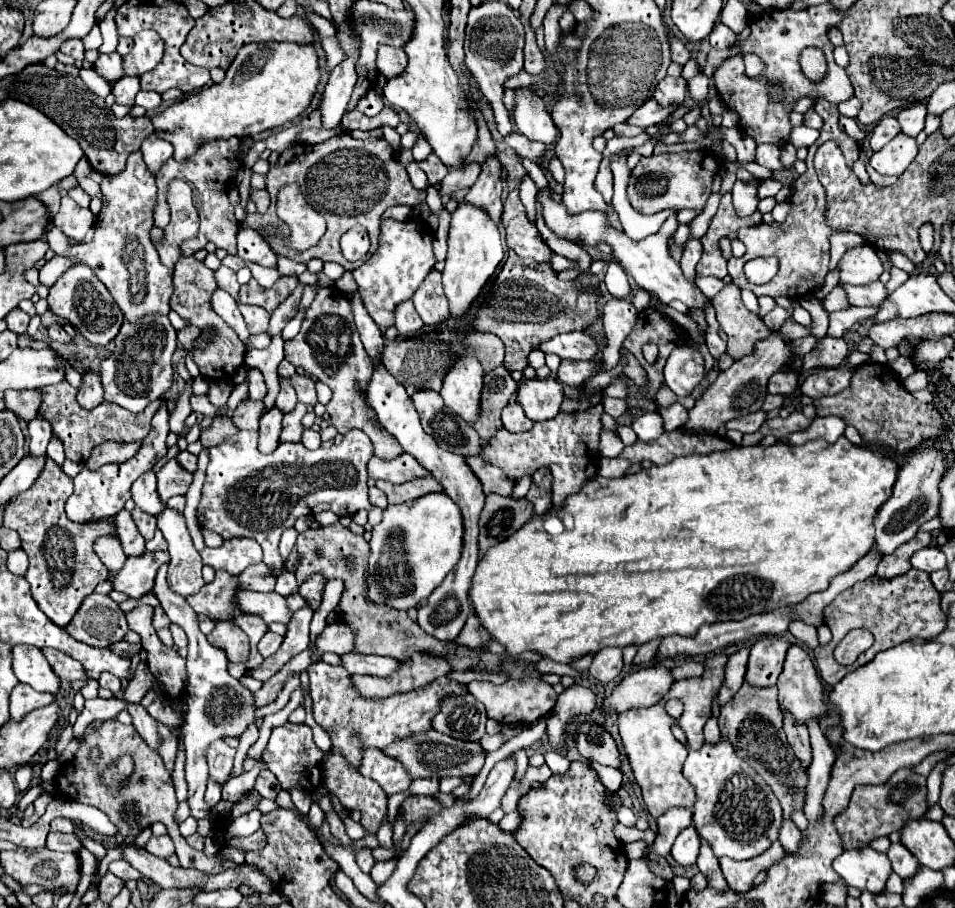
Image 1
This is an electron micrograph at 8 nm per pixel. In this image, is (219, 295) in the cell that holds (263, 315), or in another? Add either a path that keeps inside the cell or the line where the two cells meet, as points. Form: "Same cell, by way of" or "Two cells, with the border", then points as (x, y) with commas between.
Two cells, with the border (238, 301), (238, 307), (240, 308), (240, 311), (242, 312), (244, 319), (246, 320), (246, 325), (248, 326), (248, 331), (251, 333), (251, 336)

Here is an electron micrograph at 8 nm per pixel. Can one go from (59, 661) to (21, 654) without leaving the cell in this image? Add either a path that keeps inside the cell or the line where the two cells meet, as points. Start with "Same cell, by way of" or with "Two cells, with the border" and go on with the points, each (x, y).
Two cells, with the border (42, 650), (43, 656), (46, 657), (48, 663), (50, 664), (50, 667), (54, 670), (54, 673), (61, 680)

